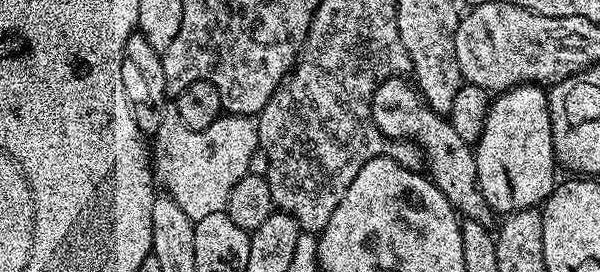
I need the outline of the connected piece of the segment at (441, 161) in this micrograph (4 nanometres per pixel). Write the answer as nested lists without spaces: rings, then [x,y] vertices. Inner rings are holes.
[[[402,76],[387,78],[374,91],[374,97],[371,99],[371,116],[380,134],[389,139],[394,137],[417,139],[427,159],[428,176],[441,189],[456,212],[464,218],[477,221],[483,227],[496,226],[496,212],[488,205],[479,190],[477,163],[472,144],[458,136],[448,118],[431,110],[419,89],[410,80]]]

